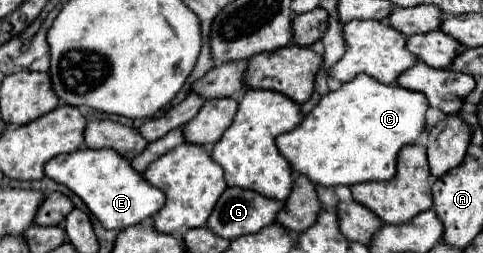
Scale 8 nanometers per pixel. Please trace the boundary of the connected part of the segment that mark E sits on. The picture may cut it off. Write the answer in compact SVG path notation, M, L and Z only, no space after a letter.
M81 148L71 154L59 154L45 164L45 174L81 196L81 200L105 228L123 230L127 226L139 224L147 218L153 218L153 214L157 214L157 210L161 210L165 204L165 194L161 194L161 190L155 186L149 186L145 176L139 174L127 158L113 154L113 150Z

